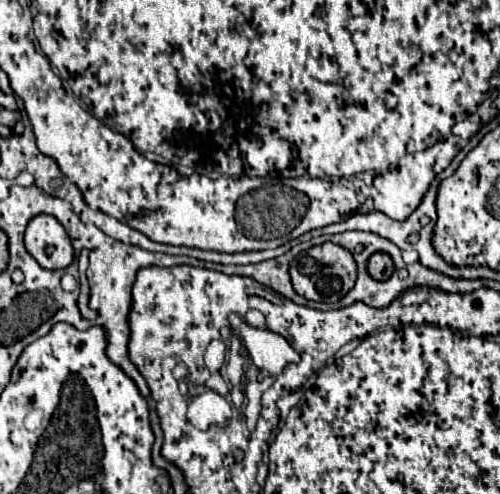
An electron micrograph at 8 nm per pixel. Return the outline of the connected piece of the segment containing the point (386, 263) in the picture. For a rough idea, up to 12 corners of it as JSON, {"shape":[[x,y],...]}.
{"shape":[[375,252],[367,270],[373,280],[389,280],[395,268],[389,254]]}

